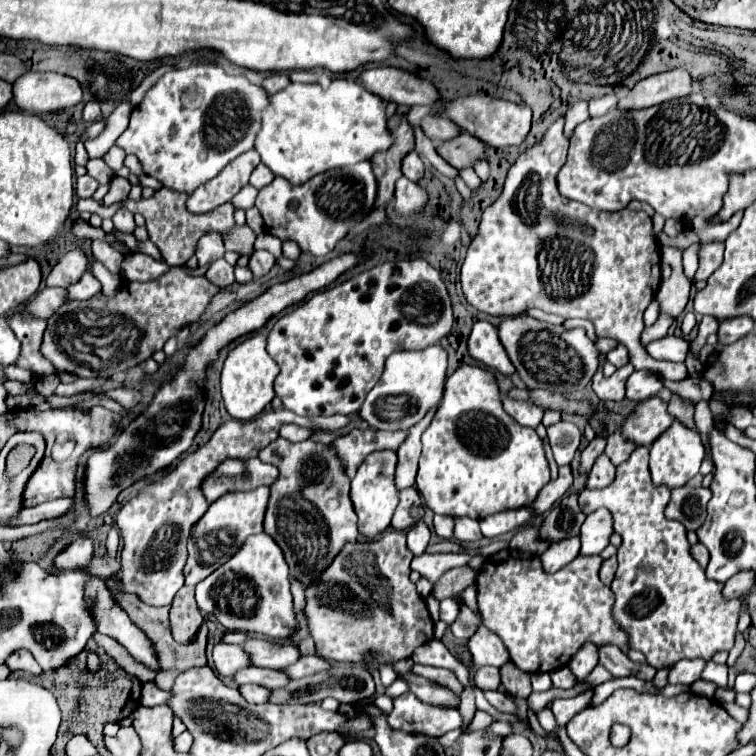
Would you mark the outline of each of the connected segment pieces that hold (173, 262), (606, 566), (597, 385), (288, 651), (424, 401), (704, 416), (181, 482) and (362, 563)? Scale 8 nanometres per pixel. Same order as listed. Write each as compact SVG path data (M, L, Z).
M160 188L152 198L146 198L146 200L140 200L140 202L134 202L134 200L126 200L126 202L120 202L120 204L112 204L112 206L102 206L98 202L94 202L92 198L79 199L76 204L76 210L82 212L82 210L88 210L92 214L98 214L102 218L112 218L114 212L122 206L126 206L130 212L138 212L146 218L146 228L148 228L148 234L150 234L150 240L160 248L164 260L170 264L170 266L182 266L186 264L188 258L194 256L196 252L196 244L200 240L200 236L204 236L204 232L218 232L224 240L224 246L228 252L236 252L240 256L250 256L254 252L254 240L256 240L256 234L250 226L238 226L236 220L234 220L234 206L232 202L226 202L222 204L220 208L214 208L212 212L204 212L204 214L192 214L188 212L186 208L186 200L188 200L188 194L186 192L172 192L172 188Z
M616 556L604 560L604 564L602 564L602 568L600 568L600 580L602 580L606 586L610 586L612 578L614 578L614 572L616 572Z
M600 354L599 366L594 374L594 392L598 394L600 400L624 400L626 392L624 392L624 384L628 380L628 376L634 372L632 364L626 364L624 368L618 368L610 378L604 378L603 366L606 363L606 354Z
M250 638L244 644L244 650L250 654L252 662L256 666L266 666L266 668L286 668L302 658L302 652L294 644L276 644L268 642L264 638Z
M430 346L424 350L400 350L392 352L386 360L380 382L368 392L360 416L376 430L408 430L420 422L430 408L436 408L444 396L448 354L442 346Z
M700 400L700 402L694 404L694 422L696 422L698 432L702 434L702 444L704 444L706 448L710 448L708 436L710 436L712 430L714 430L714 416L712 416L712 412L710 412L708 400Z
M278 410L278 412L270 412L270 414L262 414L260 418L256 420L246 420L246 422L240 422L240 420L228 420L224 422L214 434L212 438L208 440L208 444L199 447L196 452L188 454L174 470L166 472L160 480L156 482L150 482L146 484L136 498L132 498L130 502L126 502L122 506L122 510L118 512L116 516L116 524L120 528L120 534L124 538L124 548L122 548L122 570L120 570L120 578L122 578L122 586L126 592L132 592L136 594L142 602L150 604L150 606L166 606L172 602L174 594L184 586L184 564L186 564L186 558L188 558L188 552L186 552L186 544L188 544L188 538L192 534L192 526L204 516L204 512L208 510L208 502L204 496L200 496L200 482L204 476L208 476L212 472L212 468L216 468L224 458L228 456L234 456L234 458L256 458L258 452L268 446L270 442L274 442L278 438L278 428L280 424L298 424L298 426L308 426L312 428L314 426L314 418L300 418L296 416L294 412L290 410Z
M386 530L370 542L362 540L342 548L336 560L316 580L316 584L306 588L308 626L322 658L336 662L360 662L360 654L372 650L376 652L376 660L382 664L388 660L410 658L412 652L424 644L424 640L434 640L434 622L428 614L426 600L418 596L414 584L408 578L412 558L412 552L406 548L406 532L400 530Z

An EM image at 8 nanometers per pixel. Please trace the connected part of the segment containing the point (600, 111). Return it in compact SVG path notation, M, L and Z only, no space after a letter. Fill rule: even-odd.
M608 94L608 96L602 96L602 98L594 98L588 102L590 104L590 116L604 116L610 108L616 106L616 96Z

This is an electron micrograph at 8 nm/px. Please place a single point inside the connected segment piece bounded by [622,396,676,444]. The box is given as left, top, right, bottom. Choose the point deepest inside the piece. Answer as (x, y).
(652, 414)

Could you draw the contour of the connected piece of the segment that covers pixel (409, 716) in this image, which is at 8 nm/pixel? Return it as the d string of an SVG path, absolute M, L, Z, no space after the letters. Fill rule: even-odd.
M404 692L394 700L394 710L388 714L388 724L396 730L410 734L442 736L448 730L462 726L462 714L458 708L436 708L434 704L422 704L412 692Z

